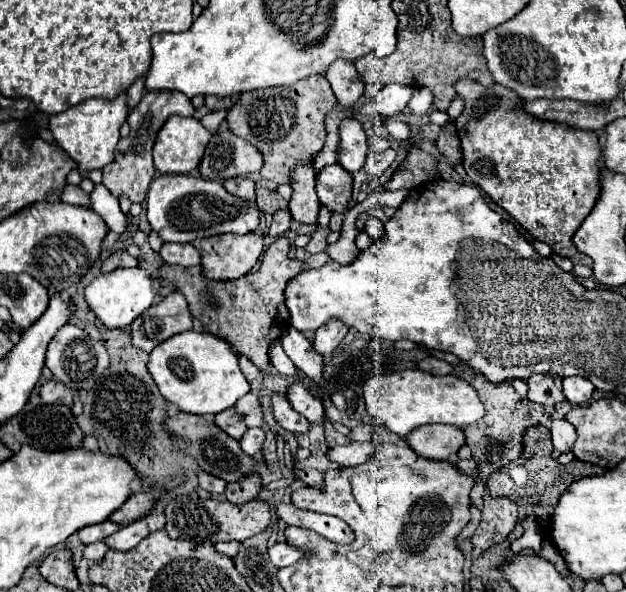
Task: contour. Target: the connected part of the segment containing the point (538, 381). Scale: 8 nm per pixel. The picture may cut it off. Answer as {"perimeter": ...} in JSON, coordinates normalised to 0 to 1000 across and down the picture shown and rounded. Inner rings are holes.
{"perimeter":[[[853,632],[847,642],[843,642],[843,676],[847,679],[856,679],[856,682],[891,682],[901,672],[901,662],[898,662],[898,639],[888,639],[882,632]]]}

